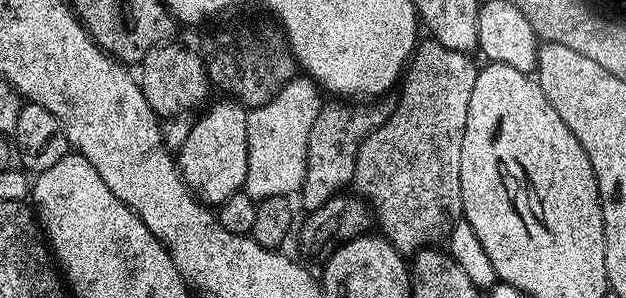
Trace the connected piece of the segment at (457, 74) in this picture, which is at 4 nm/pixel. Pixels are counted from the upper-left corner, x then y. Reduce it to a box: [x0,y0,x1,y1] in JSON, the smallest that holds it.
[354,41,478,257]

